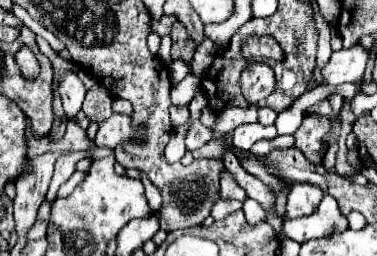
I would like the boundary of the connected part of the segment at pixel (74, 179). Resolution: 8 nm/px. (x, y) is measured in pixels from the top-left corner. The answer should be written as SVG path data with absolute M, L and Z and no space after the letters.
M76 171L68 179L68 181L60 187L56 197L65 198L65 197L69 196L73 192L75 187L77 187L77 185L79 185L79 183L81 183L81 181L83 181L83 179L85 179L85 177L86 177L86 174L84 172Z

